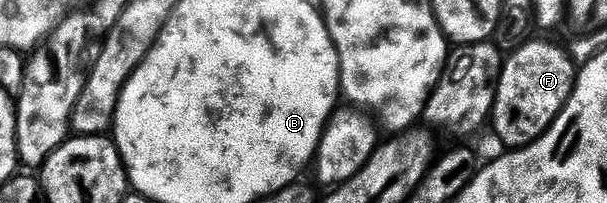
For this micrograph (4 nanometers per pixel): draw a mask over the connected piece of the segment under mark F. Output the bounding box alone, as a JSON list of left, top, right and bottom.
[491,40,579,151]

